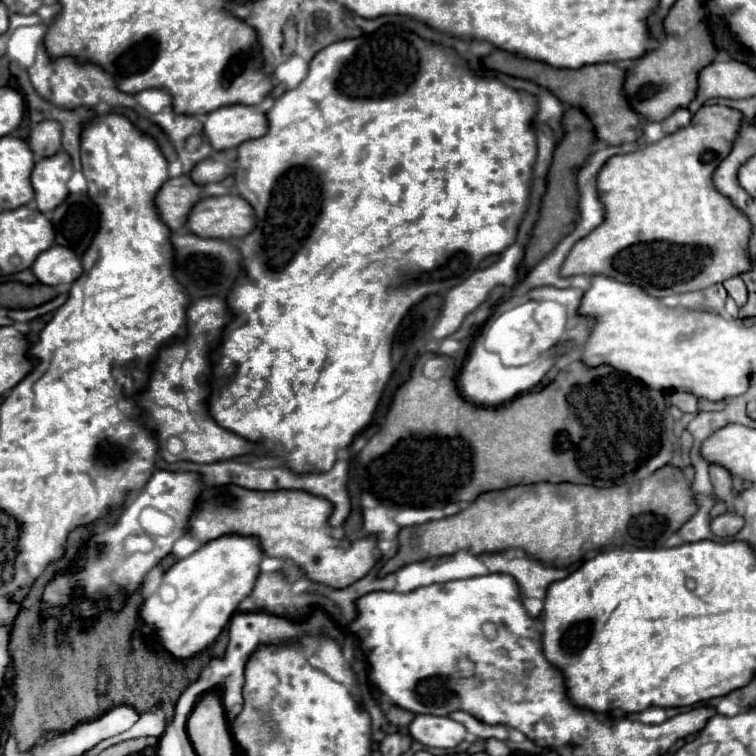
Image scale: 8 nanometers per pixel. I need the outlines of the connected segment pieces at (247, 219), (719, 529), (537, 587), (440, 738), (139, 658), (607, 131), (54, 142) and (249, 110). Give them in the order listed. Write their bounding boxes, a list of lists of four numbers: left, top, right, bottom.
[[186,194,254,240],[710,514,744,538],[480,552,572,598],[408,714,466,748],[8,560,192,752],[482,50,644,146],[28,120,60,158],[202,106,266,150]]

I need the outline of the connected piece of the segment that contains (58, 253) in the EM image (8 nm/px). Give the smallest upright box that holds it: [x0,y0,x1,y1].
[32,246,82,286]

